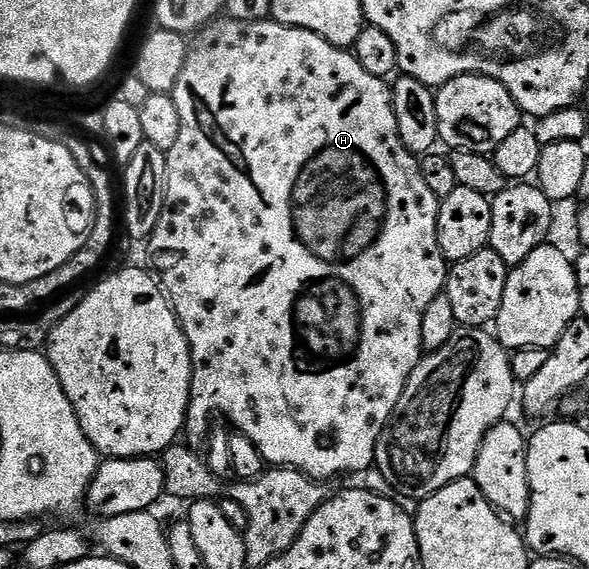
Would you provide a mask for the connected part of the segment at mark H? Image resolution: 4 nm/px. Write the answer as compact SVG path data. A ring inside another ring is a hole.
M216 18L198 32L187 46L185 58L185 70L181 70L181 78L177 78L177 86L174 90L174 98L177 102L177 111L181 113L181 135L177 137L177 143L173 150L165 153L167 157L167 177L165 178L165 206L161 210L161 218L149 237L151 244L151 264L154 275L157 277L163 293L171 303L175 316L179 319L179 325L183 327L185 338L189 342L191 351L191 401L187 407L187 423L185 436L192 445L199 446L206 441L215 416L218 412L224 412L228 416L230 427L238 435L249 438L257 450L261 450L264 461L268 465L281 468L295 468L303 472L312 480L327 482L330 476L343 476L346 472L362 474L375 464L375 451L381 434L387 429L387 423L391 421L391 415L395 412L397 402L413 374L413 370L423 359L425 353L421 342L421 318L425 318L425 310L433 298L437 298L444 291L449 271L449 261L441 254L441 246L437 242L437 218L439 217L438 198L425 186L425 178L421 178L419 160L401 142L401 134L397 130L397 114L393 110L391 101L392 85L387 80L373 78L361 67L361 62L346 48L338 48L325 38L313 34L304 28L290 28L270 18L257 22L241 22L230 18Z

